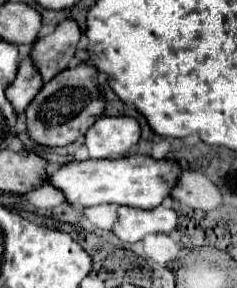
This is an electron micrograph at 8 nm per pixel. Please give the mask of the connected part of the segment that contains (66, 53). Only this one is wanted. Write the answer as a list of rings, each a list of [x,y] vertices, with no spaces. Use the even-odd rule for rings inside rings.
[[[66,19],[52,33],[46,33],[34,41],[30,59],[34,61],[34,67],[42,75],[44,83],[70,65],[70,59],[76,53],[80,35],[82,33],[78,23]]]

